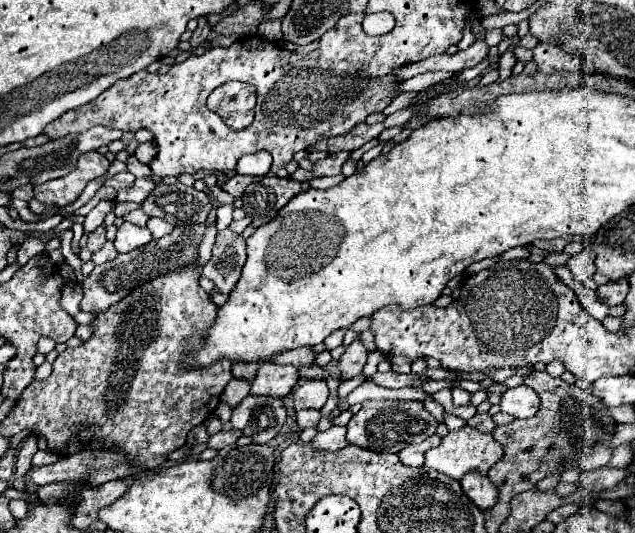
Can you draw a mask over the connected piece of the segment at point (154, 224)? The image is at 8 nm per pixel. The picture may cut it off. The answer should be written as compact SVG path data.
M150 218L148 224L146 224L146 228L152 232L152 238L154 238L154 240L160 240L162 236L166 236L166 234L170 234L170 232L174 230L174 226L168 224L168 222L162 220L162 218Z

